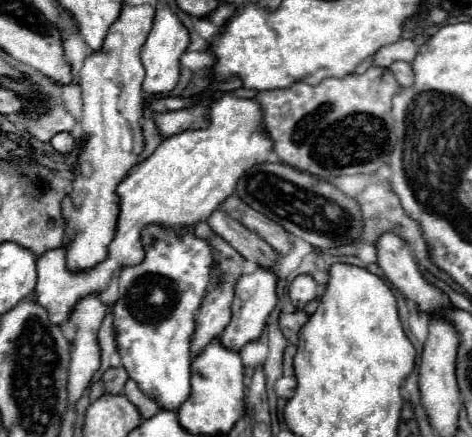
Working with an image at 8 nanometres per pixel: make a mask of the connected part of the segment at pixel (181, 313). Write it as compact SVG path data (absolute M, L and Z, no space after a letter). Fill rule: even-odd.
M147 226L143 230L143 242L147 246L145 260L137 266L123 268L119 274L119 298L113 304L119 356L129 378L137 382L145 396L153 398L161 410L175 412L181 402L189 398L191 390L189 344L195 326L193 314L207 292L213 254L207 240L195 238L193 228L177 234L163 226ZM153 290L161 290L165 294L163 304L151 302Z

